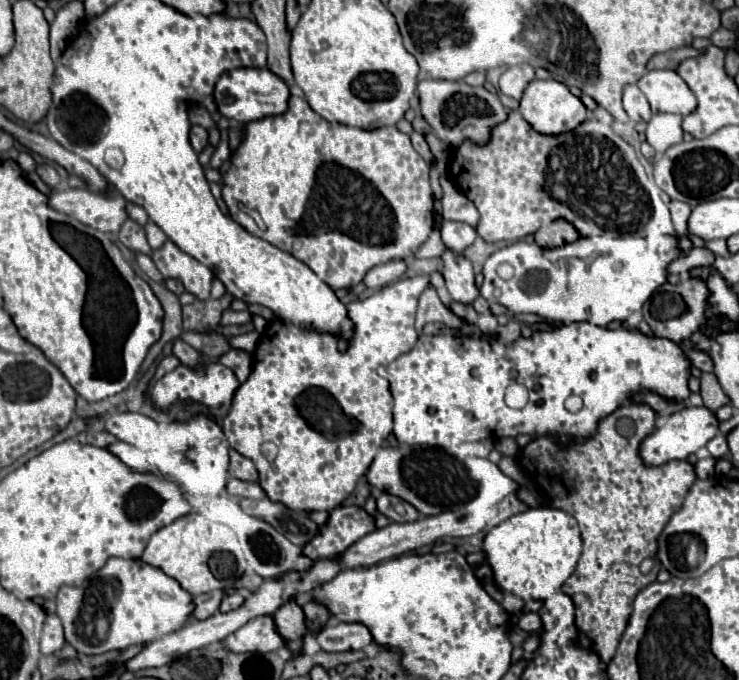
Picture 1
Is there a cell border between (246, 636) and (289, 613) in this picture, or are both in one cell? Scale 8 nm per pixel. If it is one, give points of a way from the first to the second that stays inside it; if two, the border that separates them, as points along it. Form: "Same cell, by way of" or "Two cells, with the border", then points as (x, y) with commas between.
Two cells, with the border (273, 616), (278, 632), (280, 632), (280, 634), (285, 638), (286, 650)

